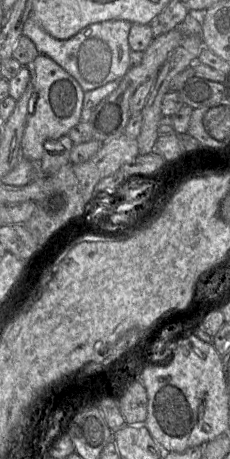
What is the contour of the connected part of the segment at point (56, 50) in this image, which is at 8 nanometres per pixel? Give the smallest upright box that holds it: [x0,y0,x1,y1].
[27,20,132,92]

